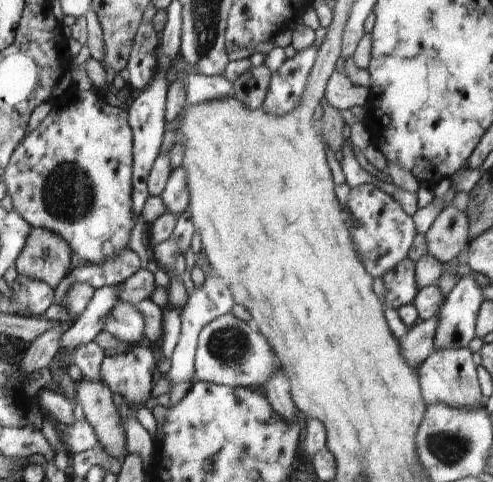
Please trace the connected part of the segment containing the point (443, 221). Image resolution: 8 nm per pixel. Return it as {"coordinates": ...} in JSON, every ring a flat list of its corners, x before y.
{"coordinates":[[453,203,444,207,426,232,426,249,442,265,459,258,470,242,470,218]]}

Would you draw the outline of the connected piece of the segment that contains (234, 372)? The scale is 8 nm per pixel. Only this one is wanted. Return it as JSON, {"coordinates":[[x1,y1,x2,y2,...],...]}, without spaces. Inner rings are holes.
{"coordinates":[[224,314,202,328,195,355,195,375,198,381,227,385,232,388,258,389,278,368,276,357,266,338,253,326]]}

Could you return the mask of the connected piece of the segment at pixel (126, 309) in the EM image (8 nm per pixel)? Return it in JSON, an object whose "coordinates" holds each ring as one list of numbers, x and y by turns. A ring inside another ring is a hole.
{"coordinates":[[118,301,110,316,104,321,104,330,119,342,135,345,144,341,147,321,137,305]]}

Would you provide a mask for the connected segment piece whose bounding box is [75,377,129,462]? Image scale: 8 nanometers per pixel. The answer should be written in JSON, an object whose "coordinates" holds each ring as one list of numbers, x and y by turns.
{"coordinates":[[83,377,75,391,76,404,82,406,85,420,92,424,104,451,122,462,129,454,129,440,125,428,120,426,120,416,108,388,103,382,92,382]]}

